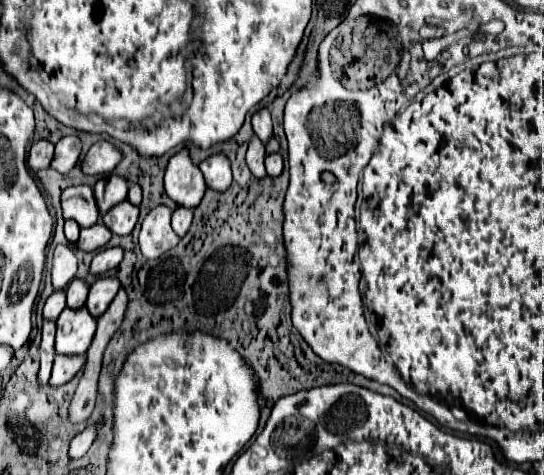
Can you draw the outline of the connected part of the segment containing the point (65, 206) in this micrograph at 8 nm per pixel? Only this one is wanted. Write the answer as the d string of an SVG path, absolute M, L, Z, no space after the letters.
M71 186L61 192L61 210L65 220L75 220L81 228L93 226L99 218L91 186Z

